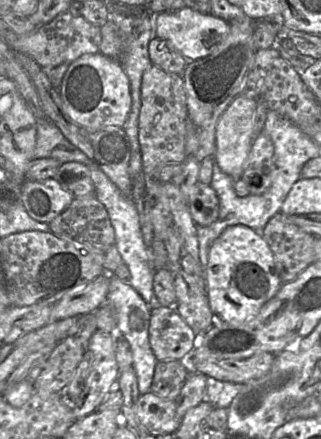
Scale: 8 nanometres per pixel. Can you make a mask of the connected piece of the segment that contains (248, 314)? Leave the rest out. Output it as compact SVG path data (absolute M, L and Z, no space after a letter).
M240 224L227 227L210 246L204 279L211 311L216 319L229 324L254 317L283 284L261 231Z

